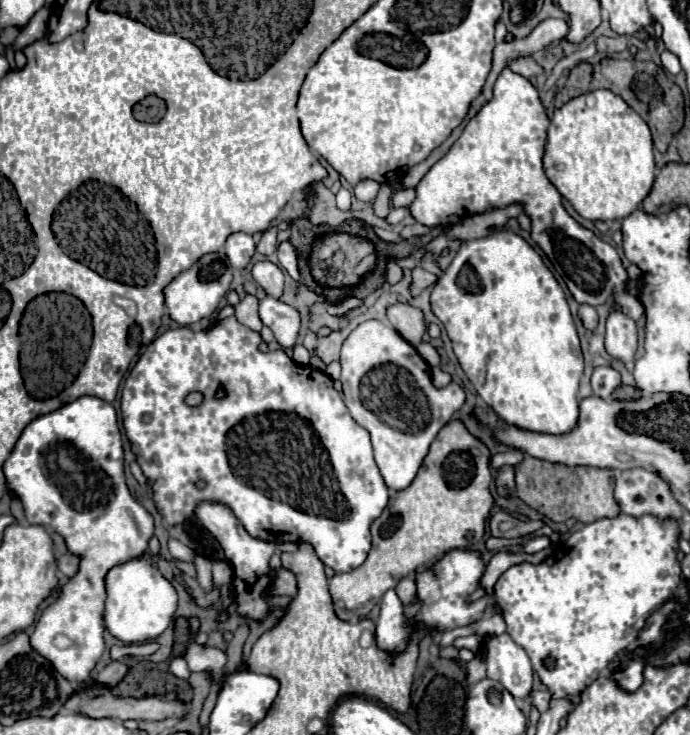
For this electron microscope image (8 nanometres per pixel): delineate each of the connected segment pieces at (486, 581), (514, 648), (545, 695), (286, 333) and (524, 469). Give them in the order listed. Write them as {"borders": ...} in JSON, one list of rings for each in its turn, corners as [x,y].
{"borders":[[[[550,545],[548,549],[544,551],[538,551],[538,553],[494,553],[494,557],[490,559],[486,571],[484,571],[484,577],[482,577],[482,587],[486,589],[486,593],[492,595],[492,587],[494,583],[498,581],[498,577],[510,567],[510,565],[518,565],[522,561],[530,561],[530,563],[538,563],[538,561],[544,561],[546,557],[554,554],[556,545]]],[[[508,633],[494,635],[484,641],[484,661],[488,665],[488,677],[500,681],[514,699],[530,697],[534,679],[530,659]]],[[[534,691],[534,693],[532,693],[532,703],[536,705],[536,709],[538,709],[540,713],[548,711],[550,699],[552,699],[552,693],[550,693],[550,691]]],[[[266,297],[260,301],[260,319],[266,327],[272,329],[276,341],[284,349],[294,347],[300,329],[300,315],[296,309],[282,303],[280,299]]],[[[526,455],[524,461],[516,467],[516,497],[520,497],[528,507],[540,511],[552,521],[566,521],[574,517],[582,523],[592,523],[604,517],[616,517],[620,513],[618,503],[612,495],[612,479],[614,473],[610,469],[566,467]]]]}

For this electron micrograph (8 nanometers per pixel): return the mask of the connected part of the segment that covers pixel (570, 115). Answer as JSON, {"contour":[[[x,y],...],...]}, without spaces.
{"contour":[[[596,89],[554,111],[548,125],[544,171],[570,205],[590,221],[628,217],[654,183],[654,145],[644,119],[616,93]]]}

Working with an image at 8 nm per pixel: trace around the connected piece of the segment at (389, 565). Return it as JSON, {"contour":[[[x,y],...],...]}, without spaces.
{"contour":[[[450,421],[438,433],[414,481],[388,501],[388,519],[380,525],[372,525],[372,549],[368,559],[360,567],[348,573],[336,573],[330,579],[330,595],[334,599],[334,611],[338,619],[356,621],[366,617],[382,599],[382,593],[386,593],[386,589],[394,589],[402,577],[414,573],[428,561],[442,557],[442,553],[448,553],[450,549],[466,549],[484,537],[484,527],[494,505],[494,497],[490,493],[490,453],[480,449],[480,445],[484,443],[472,437],[460,421]]]}

